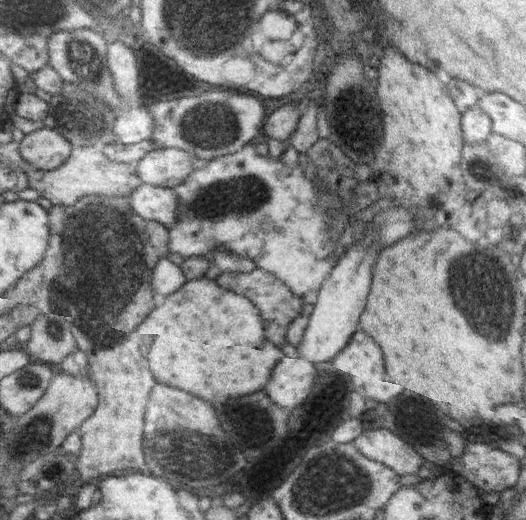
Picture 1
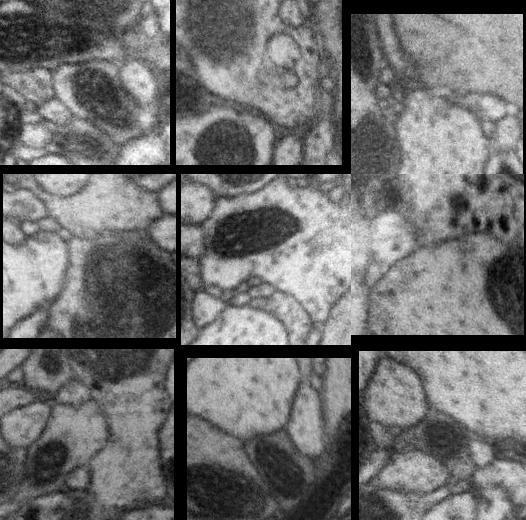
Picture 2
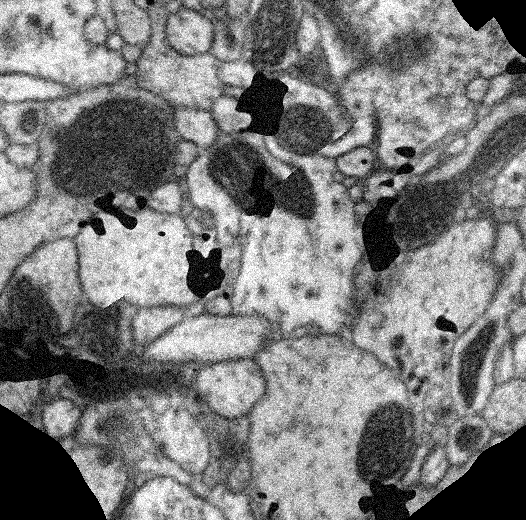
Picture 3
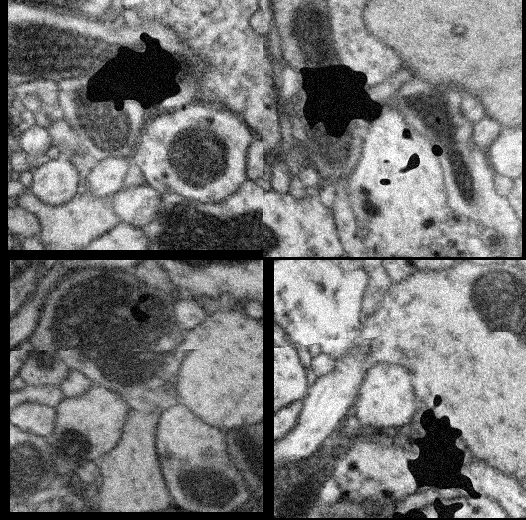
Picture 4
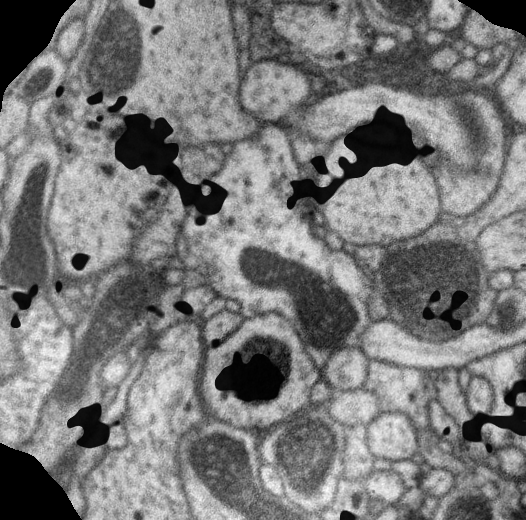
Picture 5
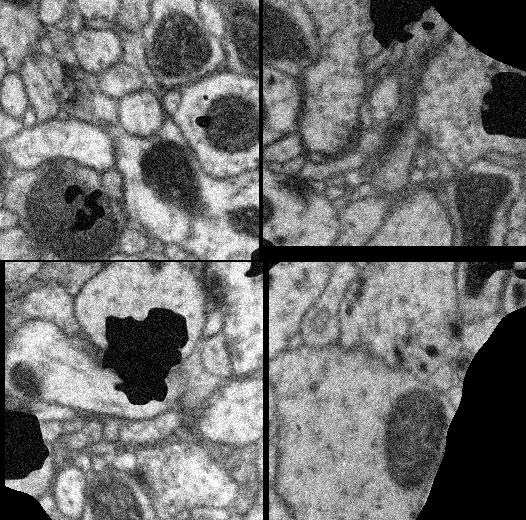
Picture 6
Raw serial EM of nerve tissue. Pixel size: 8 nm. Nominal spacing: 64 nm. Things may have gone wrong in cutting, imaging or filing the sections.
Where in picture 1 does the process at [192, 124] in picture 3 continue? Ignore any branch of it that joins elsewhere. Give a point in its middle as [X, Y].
[161, 204]

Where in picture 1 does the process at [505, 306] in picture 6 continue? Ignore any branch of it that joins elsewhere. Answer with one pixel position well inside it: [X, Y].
[512, 120]

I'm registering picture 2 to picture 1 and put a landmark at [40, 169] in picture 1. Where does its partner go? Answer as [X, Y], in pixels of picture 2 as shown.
[56, 197]

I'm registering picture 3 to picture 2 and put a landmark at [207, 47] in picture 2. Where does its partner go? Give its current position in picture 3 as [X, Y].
[370, 67]

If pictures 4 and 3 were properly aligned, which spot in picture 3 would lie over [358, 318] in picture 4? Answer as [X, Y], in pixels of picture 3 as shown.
[293, 329]

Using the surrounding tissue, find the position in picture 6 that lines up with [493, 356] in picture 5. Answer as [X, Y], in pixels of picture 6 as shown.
[5, 139]

